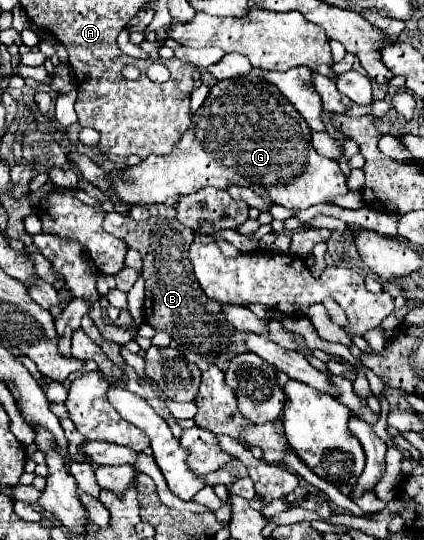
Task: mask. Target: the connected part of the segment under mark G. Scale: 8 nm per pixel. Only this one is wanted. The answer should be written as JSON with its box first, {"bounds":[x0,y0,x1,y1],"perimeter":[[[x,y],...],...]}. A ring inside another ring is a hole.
{"bounds":[108,68,348,210],"perimeter":[[[254,68],[246,76],[220,80],[210,88],[210,94],[204,100],[202,108],[192,114],[190,128],[180,136],[170,154],[150,156],[138,166],[124,170],[122,176],[112,172],[108,178],[112,180],[116,196],[130,204],[168,202],[172,198],[198,192],[206,186],[226,190],[230,184],[236,184],[254,190],[258,196],[272,198],[274,204],[280,204],[284,208],[304,210],[320,202],[330,202],[332,198],[344,196],[348,192],[346,176],[342,174],[338,162],[318,156],[318,152],[312,148],[310,138],[312,132],[304,118],[300,118],[300,112],[270,82],[264,82],[262,70]]]}

